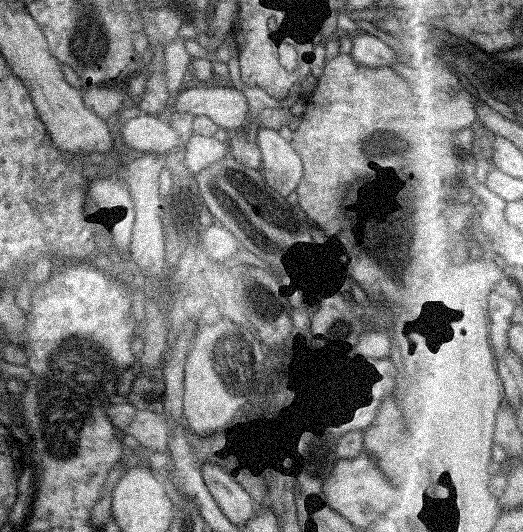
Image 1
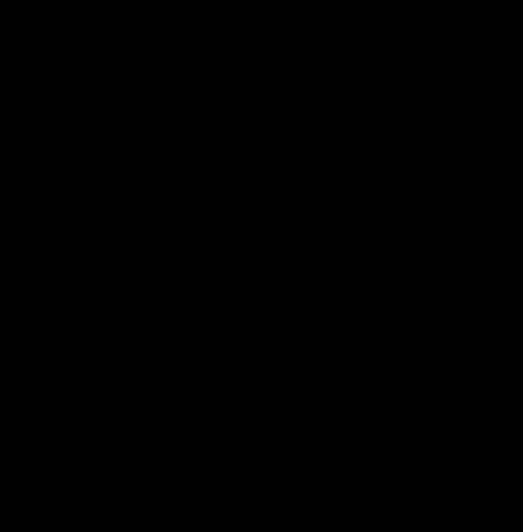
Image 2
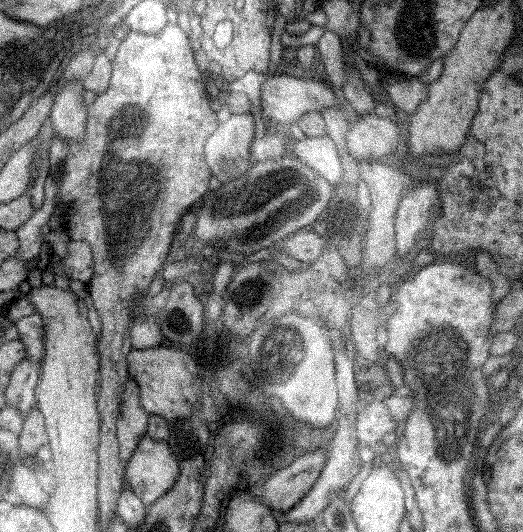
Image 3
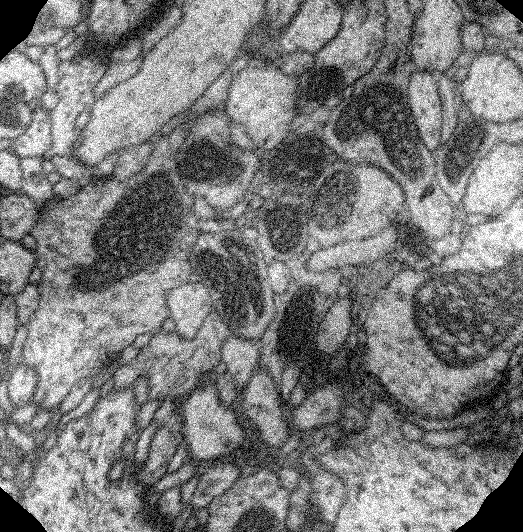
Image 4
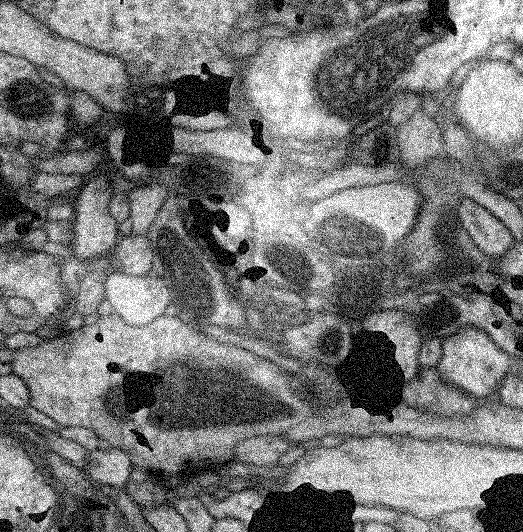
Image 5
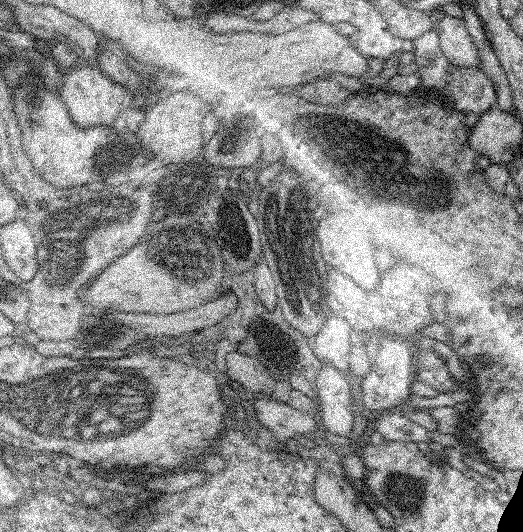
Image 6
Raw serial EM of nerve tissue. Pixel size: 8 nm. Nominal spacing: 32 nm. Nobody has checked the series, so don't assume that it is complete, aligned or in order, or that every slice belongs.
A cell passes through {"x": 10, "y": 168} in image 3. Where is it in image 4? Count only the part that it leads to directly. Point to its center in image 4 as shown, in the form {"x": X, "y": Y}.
{"x": 7, "y": 170}

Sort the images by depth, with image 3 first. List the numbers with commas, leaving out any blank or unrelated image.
3, 1, 5, 6, 4

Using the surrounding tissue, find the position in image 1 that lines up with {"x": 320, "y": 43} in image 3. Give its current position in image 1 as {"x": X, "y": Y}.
{"x": 186, "y": 55}

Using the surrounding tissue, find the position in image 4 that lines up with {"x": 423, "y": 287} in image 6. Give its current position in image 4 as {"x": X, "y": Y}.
{"x": 148, "y": 361}

